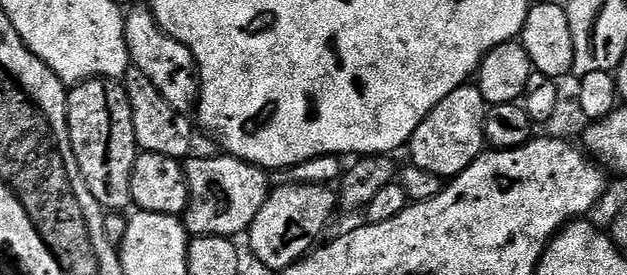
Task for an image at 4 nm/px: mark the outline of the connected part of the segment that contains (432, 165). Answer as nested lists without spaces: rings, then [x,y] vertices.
[[[473,83],[461,84],[416,126],[408,145],[412,164],[441,178],[453,178],[468,167],[487,147],[484,118],[487,102]]]

